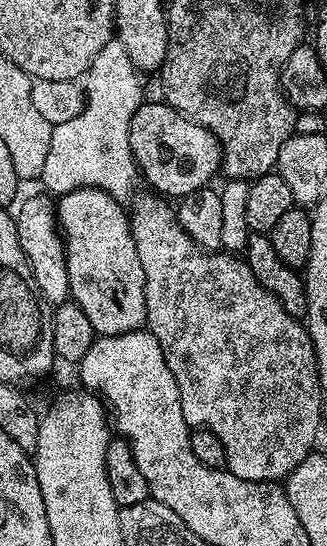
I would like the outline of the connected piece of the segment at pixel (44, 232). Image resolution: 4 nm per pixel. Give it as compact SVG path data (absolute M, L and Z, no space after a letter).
M49 194L34 195L31 199L21 200L22 208L16 211L16 222L18 224L18 240L20 249L24 249L24 257L32 269L34 286L39 295L51 305L65 303L70 299L70 286L68 285L68 265L66 264L66 244L63 232L58 225L58 208L55 200Z

